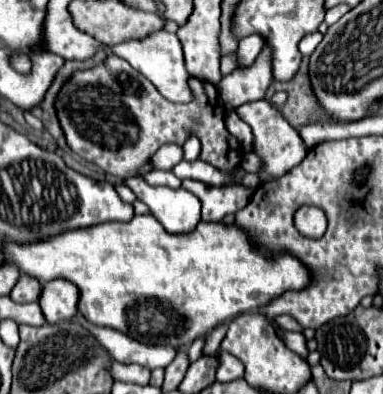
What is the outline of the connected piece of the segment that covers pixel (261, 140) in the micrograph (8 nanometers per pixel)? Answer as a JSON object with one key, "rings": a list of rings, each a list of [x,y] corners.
{"rings":[[[265,99],[255,101],[255,103],[245,103],[239,105],[237,115],[253,129],[253,145],[255,145],[255,153],[261,157],[263,167],[259,169],[259,179],[261,181],[269,181],[269,179],[279,179],[281,175],[285,175],[287,171],[291,171],[295,165],[299,165],[303,161],[303,157],[307,155],[307,145],[301,139],[299,131],[293,129],[289,123],[283,118],[280,111],[275,107],[271,107]]]}

